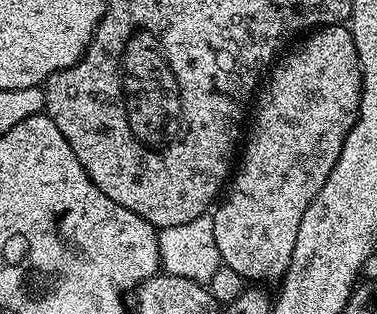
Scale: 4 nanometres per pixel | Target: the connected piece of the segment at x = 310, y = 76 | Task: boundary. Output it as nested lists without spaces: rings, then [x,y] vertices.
[[[331,24],[316,29],[305,38],[294,52],[286,51],[272,65],[269,81],[267,76],[260,93],[261,101],[260,96],[256,101],[257,113],[251,116],[251,127],[239,163],[212,213],[220,263],[235,275],[249,280],[245,282],[277,282],[284,276],[291,262],[291,250],[295,250],[295,238],[299,238],[299,222],[303,222],[303,214],[307,214],[307,206],[311,206],[315,194],[323,190],[323,182],[327,182],[343,150],[343,142],[357,120],[361,67],[352,31],[345,24]]]

